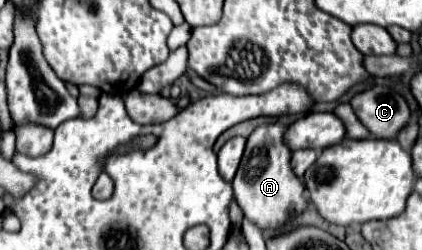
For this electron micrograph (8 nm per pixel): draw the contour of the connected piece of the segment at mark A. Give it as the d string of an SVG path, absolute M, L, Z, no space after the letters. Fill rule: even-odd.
M281 123L257 127L247 139L241 165L235 173L235 199L245 217L261 231L279 229L291 215L299 215L309 207L309 201L305 199L305 187L289 167L291 151L283 143L285 131L287 125Z

